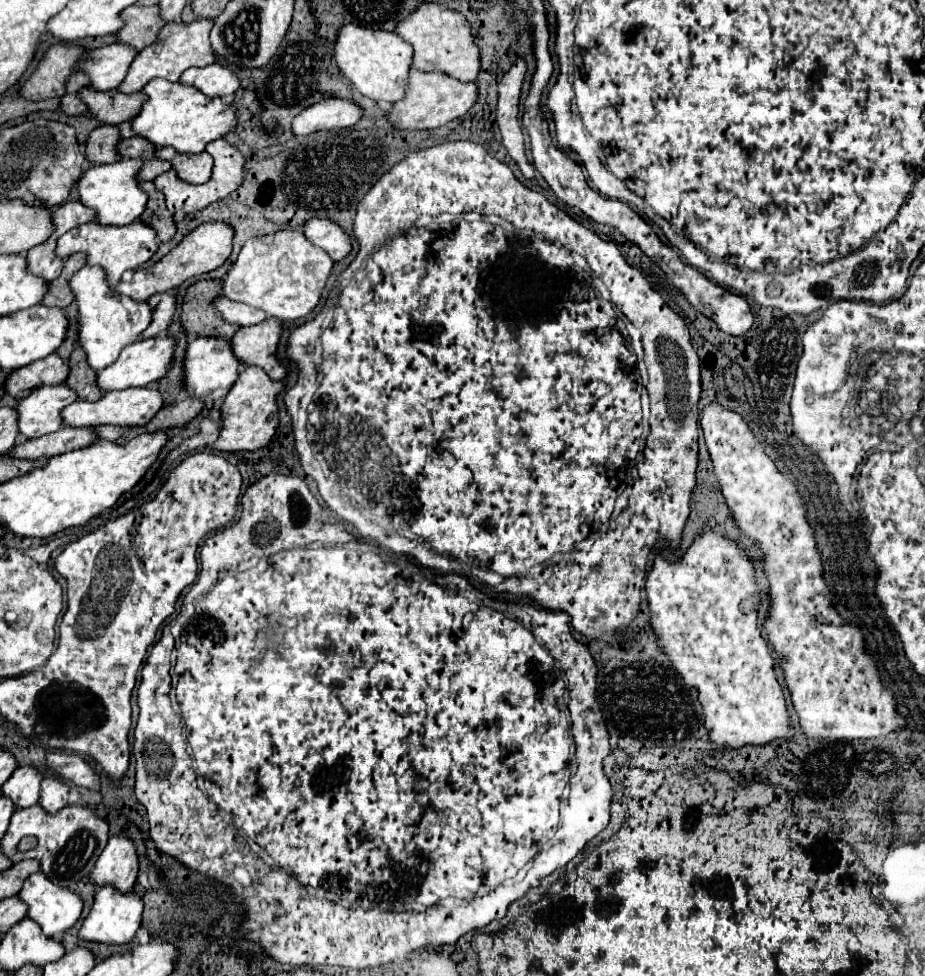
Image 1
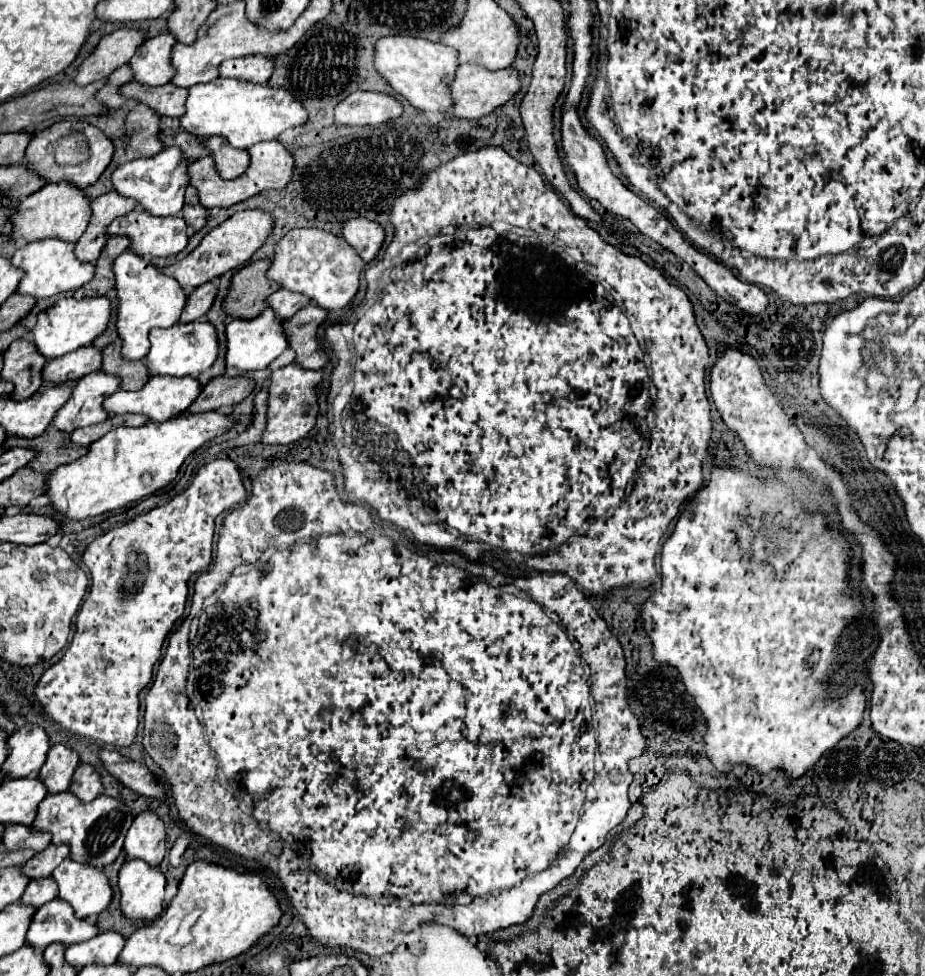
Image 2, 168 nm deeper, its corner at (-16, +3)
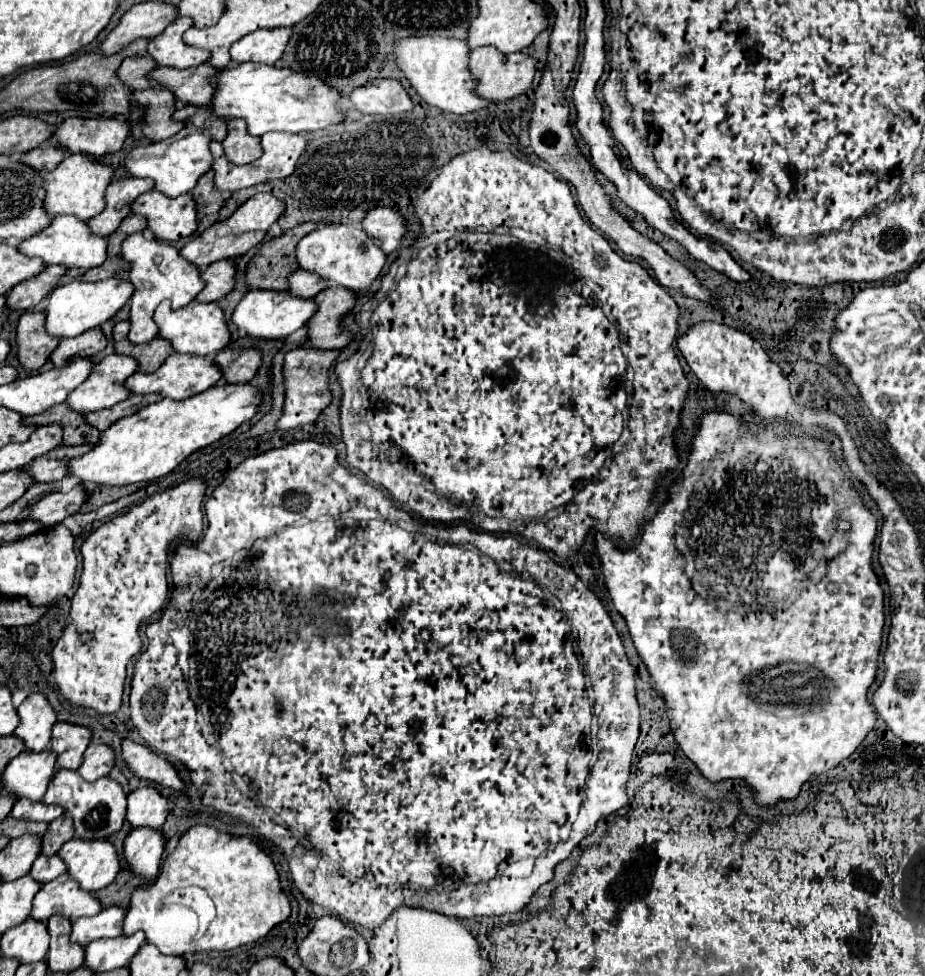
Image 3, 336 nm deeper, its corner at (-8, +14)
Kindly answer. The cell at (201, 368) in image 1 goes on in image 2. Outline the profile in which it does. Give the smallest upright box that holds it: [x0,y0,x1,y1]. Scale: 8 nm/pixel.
[226,309,288,373]

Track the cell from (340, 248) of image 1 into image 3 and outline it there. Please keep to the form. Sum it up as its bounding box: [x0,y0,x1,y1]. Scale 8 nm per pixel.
[362,208,406,252]

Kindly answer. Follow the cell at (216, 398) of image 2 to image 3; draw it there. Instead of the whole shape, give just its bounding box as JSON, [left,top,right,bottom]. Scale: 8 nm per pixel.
[214,350,260,384]

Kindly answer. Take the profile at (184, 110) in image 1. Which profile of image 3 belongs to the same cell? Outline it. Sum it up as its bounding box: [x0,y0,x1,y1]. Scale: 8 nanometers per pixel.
[208,64,344,136]

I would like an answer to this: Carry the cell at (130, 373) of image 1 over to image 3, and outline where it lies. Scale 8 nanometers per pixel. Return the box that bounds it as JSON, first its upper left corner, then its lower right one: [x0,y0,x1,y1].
[154,302,230,356]

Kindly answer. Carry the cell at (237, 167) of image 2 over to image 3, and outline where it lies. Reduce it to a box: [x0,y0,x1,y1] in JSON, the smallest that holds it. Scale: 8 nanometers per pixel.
[222,120,260,164]

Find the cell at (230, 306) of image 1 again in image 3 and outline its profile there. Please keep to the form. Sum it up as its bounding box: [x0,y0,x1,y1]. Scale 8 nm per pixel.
[286,270,326,298]

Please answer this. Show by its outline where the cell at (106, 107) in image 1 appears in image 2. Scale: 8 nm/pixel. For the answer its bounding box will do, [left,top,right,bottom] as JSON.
[122,81,188,117]

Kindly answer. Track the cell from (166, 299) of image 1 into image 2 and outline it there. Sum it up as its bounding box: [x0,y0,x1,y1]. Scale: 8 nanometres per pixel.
[180,283,218,323]

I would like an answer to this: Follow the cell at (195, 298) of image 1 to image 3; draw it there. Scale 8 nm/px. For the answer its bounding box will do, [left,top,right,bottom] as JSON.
[246,222,318,290]

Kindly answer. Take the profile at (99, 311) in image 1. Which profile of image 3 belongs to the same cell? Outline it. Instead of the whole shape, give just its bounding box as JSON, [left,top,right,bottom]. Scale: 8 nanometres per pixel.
[122,232,204,344]

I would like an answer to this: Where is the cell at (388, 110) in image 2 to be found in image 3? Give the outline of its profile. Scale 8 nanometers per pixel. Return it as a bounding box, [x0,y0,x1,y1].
[348,80,412,114]

